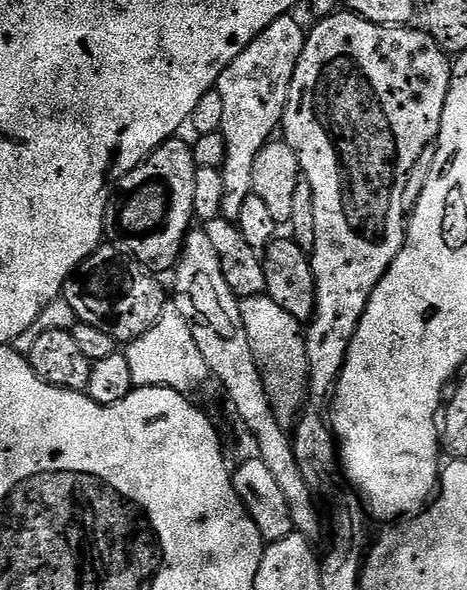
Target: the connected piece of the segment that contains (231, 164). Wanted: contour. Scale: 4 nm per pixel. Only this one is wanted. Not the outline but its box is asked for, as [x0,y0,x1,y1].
[217,16,307,222]

